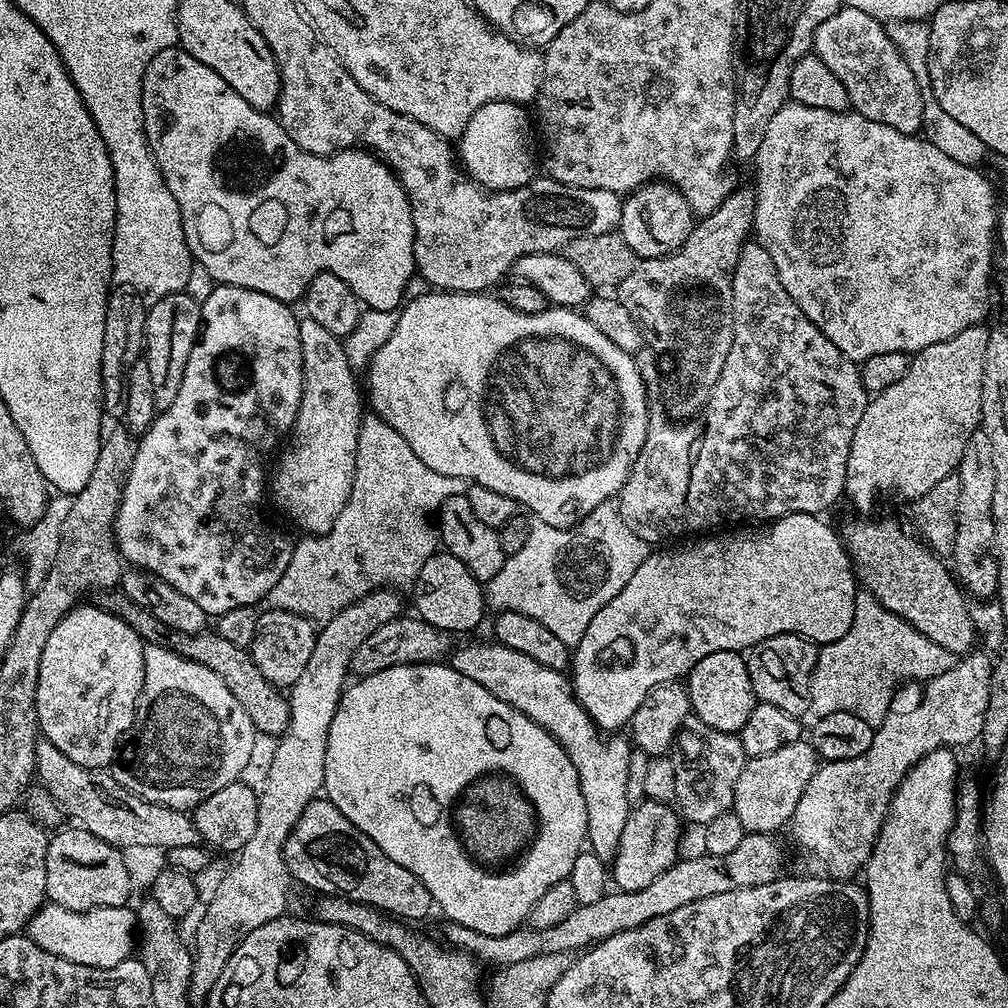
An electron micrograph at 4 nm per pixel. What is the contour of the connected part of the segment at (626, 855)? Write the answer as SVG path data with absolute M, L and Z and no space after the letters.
M649 799L635 805L628 813L616 856L610 862L611 883L621 892L633 892L642 890L642 886L650 886L658 874L670 870L670 866L681 855L680 824L682 825L682 817L679 811L673 810L669 805Z

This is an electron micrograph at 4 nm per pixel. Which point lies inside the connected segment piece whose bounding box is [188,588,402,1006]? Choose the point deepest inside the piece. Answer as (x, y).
(255, 891)

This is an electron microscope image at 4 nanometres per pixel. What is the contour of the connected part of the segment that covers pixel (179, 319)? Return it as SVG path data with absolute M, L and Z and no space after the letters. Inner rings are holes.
M183 291L166 294L147 309L144 318L143 351L150 366L150 379L154 382L154 402L157 409L168 408L182 386L186 358L190 358L190 350L196 345L196 338L202 327L200 306L201 301Z

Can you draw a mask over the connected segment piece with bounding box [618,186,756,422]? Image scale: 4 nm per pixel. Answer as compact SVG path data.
M736 187L731 195L726 198L726 202L722 202L722 206L718 206L716 212L711 212L708 216L697 219L693 223L690 238L686 238L686 242L678 251L671 252L669 256L663 256L662 258L637 259L634 270L630 270L630 274L626 274L626 278L618 285L618 299L622 306L626 306L633 318L636 319L637 326L646 337L647 347L653 350L658 357L658 373L660 372L661 378L664 379L664 404L668 407L669 413L667 412L667 415L673 421L688 422L692 420L691 416L698 415L699 417L704 412L706 402L718 382L718 374L722 374L722 366L726 362L726 354L730 354L730 342L732 341L732 275L738 266L740 249L744 247L746 241L753 235L752 223L754 222L755 209L755 187Z

